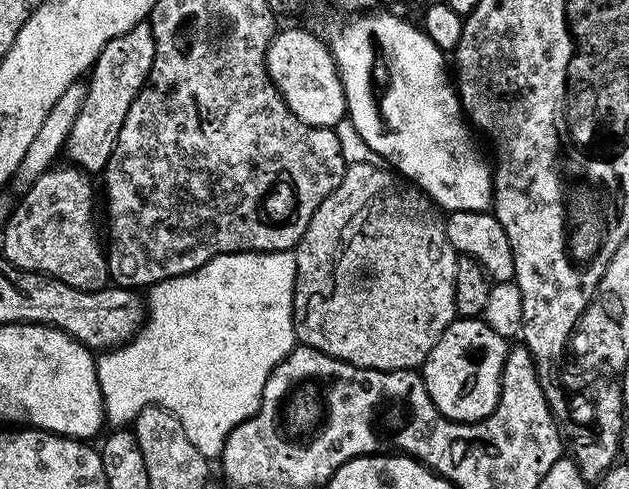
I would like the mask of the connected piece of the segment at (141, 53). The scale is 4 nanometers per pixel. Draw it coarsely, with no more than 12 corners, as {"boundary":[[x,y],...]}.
{"boundary":[[149,22],[104,45],[65,158],[105,172],[146,83]]}

